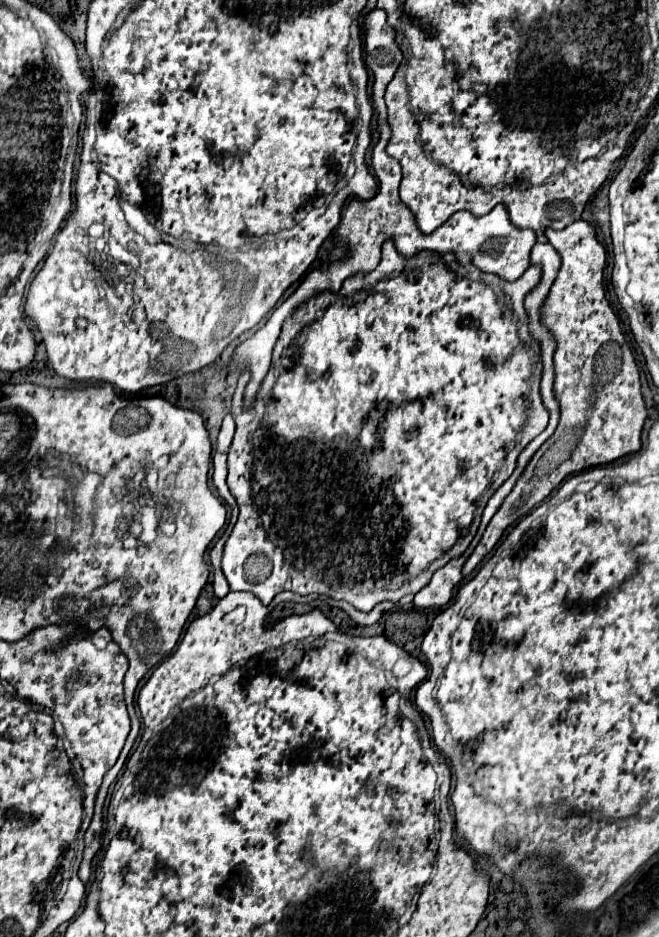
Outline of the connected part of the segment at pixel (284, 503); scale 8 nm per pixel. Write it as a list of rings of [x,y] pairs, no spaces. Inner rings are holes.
[[[389,239],[389,241],[385,241],[383,243],[383,249],[381,249],[383,253],[381,253],[381,263],[375,267],[375,271],[373,273],[369,273],[369,277],[367,279],[381,279],[381,283],[377,283],[377,287],[361,287],[361,291],[353,291],[353,295],[345,295],[345,299],[337,299],[337,303],[331,303],[327,309],[325,309],[325,315],[321,317],[321,319],[317,319],[319,315],[321,315],[321,293],[317,293],[317,295],[313,295],[313,299],[307,299],[307,303],[301,303],[301,307],[297,307],[297,311],[293,311],[293,315],[283,323],[283,329],[281,329],[281,335],[279,335],[279,339],[277,339],[277,345],[275,345],[275,351],[273,351],[273,365],[271,365],[271,369],[267,371],[267,375],[265,375],[265,379],[263,379],[263,383],[261,383],[261,387],[259,387],[259,391],[257,391],[257,397],[255,397],[255,401],[253,401],[253,405],[249,407],[249,409],[245,409],[245,405],[243,405],[243,391],[245,391],[245,385],[247,385],[247,377],[251,377],[251,373],[249,371],[243,371],[241,375],[239,375],[239,381],[237,381],[237,391],[235,391],[235,395],[233,395],[233,403],[231,403],[231,415],[233,415],[233,419],[235,419],[235,423],[237,423],[237,431],[235,431],[235,437],[233,437],[233,443],[231,443],[231,449],[229,449],[229,475],[227,475],[227,485],[229,485],[229,491],[231,491],[231,495],[237,499],[237,505],[239,505],[239,519],[237,519],[237,523],[235,523],[235,527],[233,527],[233,533],[229,535],[229,539],[225,541],[225,547],[223,547],[223,559],[221,559],[221,569],[223,569],[223,573],[225,573],[225,577],[227,577],[227,581],[229,581],[229,585],[231,585],[231,591],[249,591],[249,593],[255,593],[259,599],[261,599],[261,603],[263,605],[269,605],[271,603],[271,599],[277,595],[277,593],[281,593],[281,587],[285,587],[287,589],[287,577],[289,577],[289,571],[291,571],[291,563],[283,557],[283,553],[281,551],[285,551],[285,555],[289,555],[289,559],[293,559],[293,563],[295,563],[295,567],[309,567],[309,571],[313,571],[311,575],[315,577],[315,579],[321,579],[321,587],[325,587],[325,591],[337,591],[337,589],[353,589],[355,593],[369,593],[369,591],[385,591],[385,593],[381,593],[379,597],[381,597],[381,601],[397,601],[397,599],[401,599],[403,595],[407,595],[407,593],[417,593],[417,591],[421,591],[429,581],[413,581],[417,575],[421,575],[421,571],[425,571],[425,569],[429,569],[429,565],[435,561],[435,559],[439,559],[445,551],[449,551],[453,545],[455,545],[455,541],[459,539],[459,537],[463,537],[463,535],[467,535],[469,533],[469,525],[471,525],[471,521],[473,521],[473,513],[475,513],[475,509],[477,509],[477,503],[479,503],[479,497],[483,495],[483,491],[487,489],[487,485],[491,483],[491,479],[493,479],[493,475],[499,471],[499,467],[501,467],[501,463],[505,461],[505,451],[519,439],[519,435],[523,433],[523,427],[525,427],[525,419],[527,419],[527,411],[529,411],[529,375],[531,375],[531,371],[533,371],[533,363],[531,363],[531,359],[529,359],[529,353],[527,353],[527,349],[525,349],[525,345],[523,345],[523,341],[519,339],[519,317],[515,315],[515,309],[513,309],[513,302],[510,301],[509,296],[503,291],[502,289],[493,289],[491,285],[487,285],[485,283],[485,279],[469,279],[469,277],[461,277],[461,275],[457,275],[449,265],[447,265],[447,261],[457,261],[453,255],[449,255],[449,253],[445,253],[445,255],[437,255],[437,253],[429,253],[429,257],[425,257],[423,253],[419,253],[417,257],[413,257],[413,261],[407,265],[407,269],[403,269],[403,273],[401,273],[401,259],[403,257],[399,257],[397,255],[397,251],[395,251],[395,247],[393,247],[393,241]],[[279,359],[281,359],[281,373],[279,373],[279,377],[277,377],[277,383],[275,383],[275,365],[279,363]],[[253,427],[257,427],[257,431],[253,433],[253,457],[255,457],[255,469],[253,469],[253,501],[255,501],[255,507],[257,507],[257,511],[255,511],[255,507],[253,507],[253,501],[251,501],[251,467],[253,467],[253,463],[251,463],[251,429]],[[257,513],[261,515],[261,527],[273,527],[273,531],[277,531],[277,547],[281,547],[281,551],[273,545],[273,543],[269,543],[267,539],[257,539]]]

